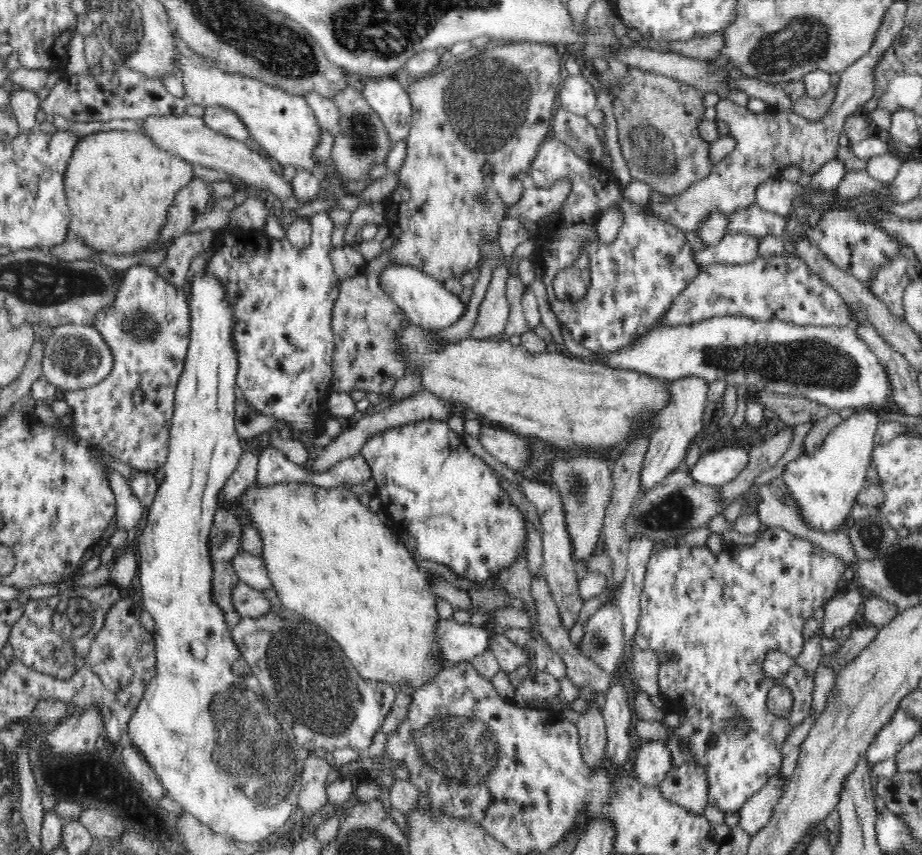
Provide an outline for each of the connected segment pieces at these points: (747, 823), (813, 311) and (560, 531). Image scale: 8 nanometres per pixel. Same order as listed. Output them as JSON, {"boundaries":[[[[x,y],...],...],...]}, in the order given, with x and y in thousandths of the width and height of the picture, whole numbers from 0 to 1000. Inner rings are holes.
{"boundaries":[[[[845,904],[839,905],[831,915],[831,919],[826,919],[822,926],[816,929],[805,945],[800,946],[800,964],[813,977],[819,977],[832,965],[838,945],[849,927],[849,922],[854,918],[855,913],[847,911]]],[[[854,296],[837,302],[823,301],[804,310],[769,309],[732,349],[714,381],[747,380],[783,370],[844,373],[857,379],[896,382],[914,382],[924,375],[924,364],[909,340],[881,318],[870,303]]],[[[566,560],[564,573],[579,589],[586,611],[588,611],[588,622],[590,622],[590,627],[588,627],[590,674],[605,710],[610,732],[617,739],[625,729],[631,709],[633,709],[633,701],[628,695],[628,674],[625,673],[625,658],[620,653],[620,634],[618,634],[618,623],[615,620],[610,584],[606,575],[601,573],[601,568],[590,568],[586,564],[575,564],[573,560]]]]}

